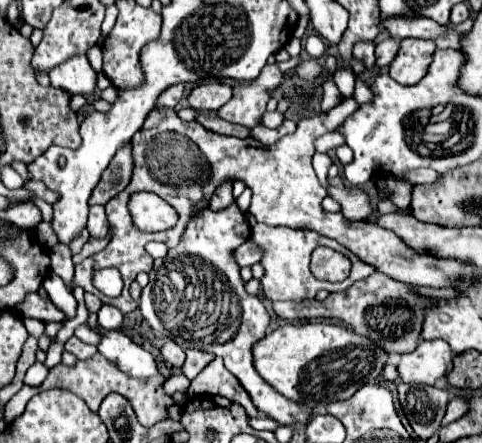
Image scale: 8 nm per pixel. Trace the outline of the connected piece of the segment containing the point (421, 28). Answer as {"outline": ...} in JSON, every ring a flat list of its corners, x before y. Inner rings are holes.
{"outline":[[390,17,390,21,382,21,382,27,394,39,406,39,406,37,436,39,446,31,446,27,436,25,428,17]]}

